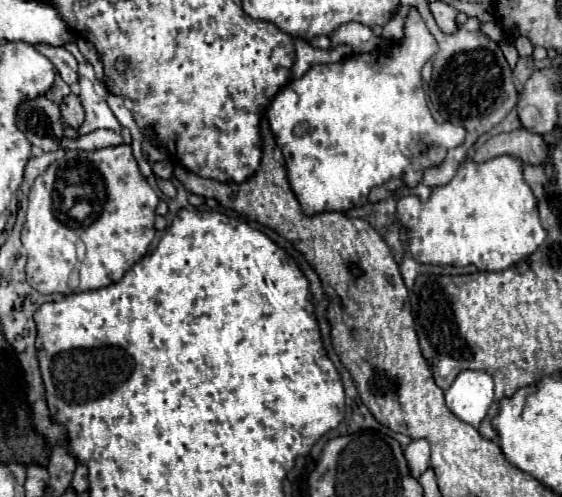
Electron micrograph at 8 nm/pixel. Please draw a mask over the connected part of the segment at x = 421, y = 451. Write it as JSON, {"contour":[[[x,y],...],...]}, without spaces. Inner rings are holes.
{"contour":[[[412,440],[406,446],[404,456],[410,464],[410,474],[418,478],[430,466],[430,444],[426,440]]]}

